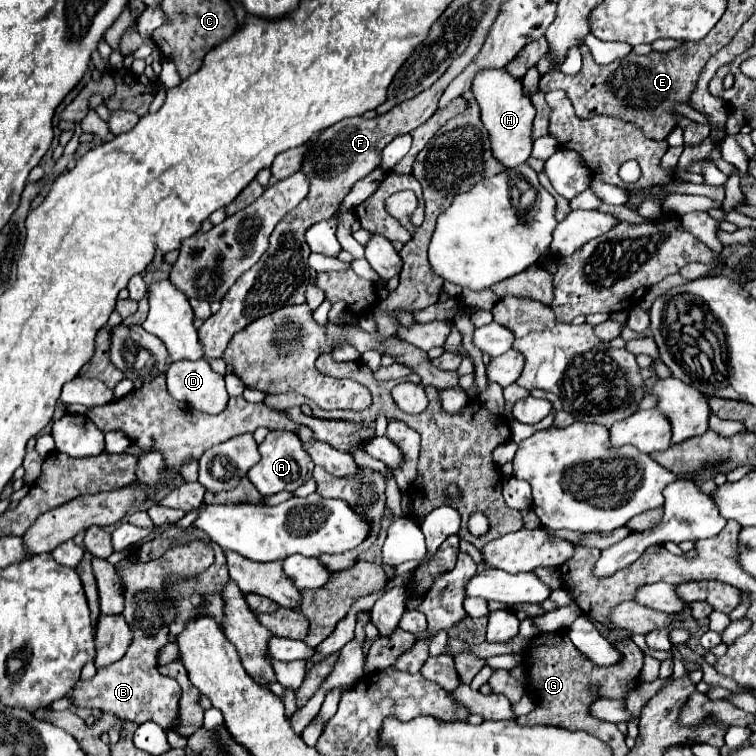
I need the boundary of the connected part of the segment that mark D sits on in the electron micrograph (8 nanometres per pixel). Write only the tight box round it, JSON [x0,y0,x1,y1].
[167,359,229,415]

